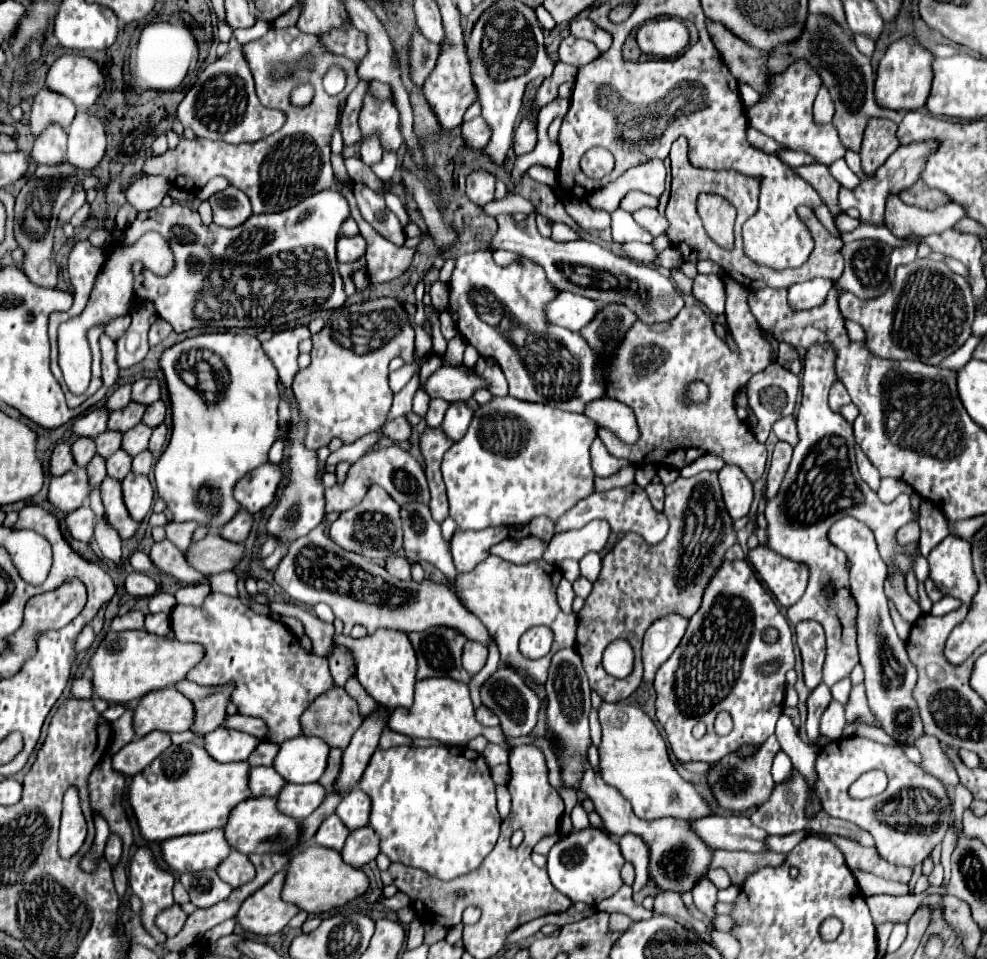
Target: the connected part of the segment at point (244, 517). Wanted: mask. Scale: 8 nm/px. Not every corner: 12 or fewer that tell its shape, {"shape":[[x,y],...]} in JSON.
{"shape":[[240,511],[220,535],[244,543],[254,525],[248,511]]}

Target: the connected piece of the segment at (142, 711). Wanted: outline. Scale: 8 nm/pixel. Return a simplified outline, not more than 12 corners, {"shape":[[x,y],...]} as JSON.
{"shape":[[176,687],[144,695],[134,711],[138,737],[182,733],[194,705]]}

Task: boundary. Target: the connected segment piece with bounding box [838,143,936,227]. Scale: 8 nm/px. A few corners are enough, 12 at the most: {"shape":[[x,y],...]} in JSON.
{"shape":[[936,143],[900,145],[856,189],[840,187],[842,211],[884,225],[890,195],[916,183]]}

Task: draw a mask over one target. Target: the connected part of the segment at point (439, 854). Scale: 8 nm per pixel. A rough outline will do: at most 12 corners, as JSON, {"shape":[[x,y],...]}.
{"shape":[[468,747],[378,749],[360,779],[390,861],[476,871],[502,819]]}

